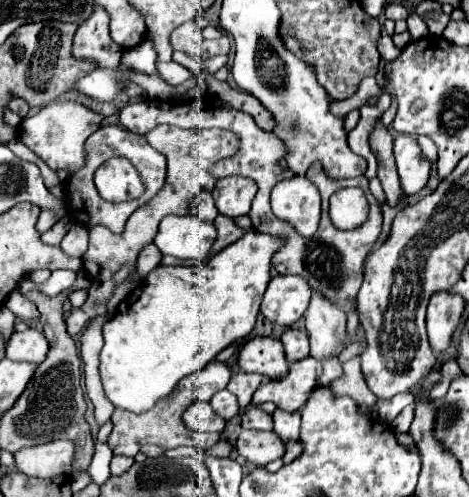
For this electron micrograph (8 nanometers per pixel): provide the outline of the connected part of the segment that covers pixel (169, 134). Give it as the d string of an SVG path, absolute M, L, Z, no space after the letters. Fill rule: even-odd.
M161 125L153 129L153 145L159 153L167 157L167 181L165 187L153 197L153 201L139 207L129 219L123 233L115 235L107 229L89 229L89 249L83 255L83 269L91 279L109 281L121 265L133 263L139 251L149 245L155 235L159 221L167 215L199 215L201 219L213 221L217 215L211 191L215 187L215 177L211 177L209 169L219 161L235 153L237 137L225 129L179 129Z

